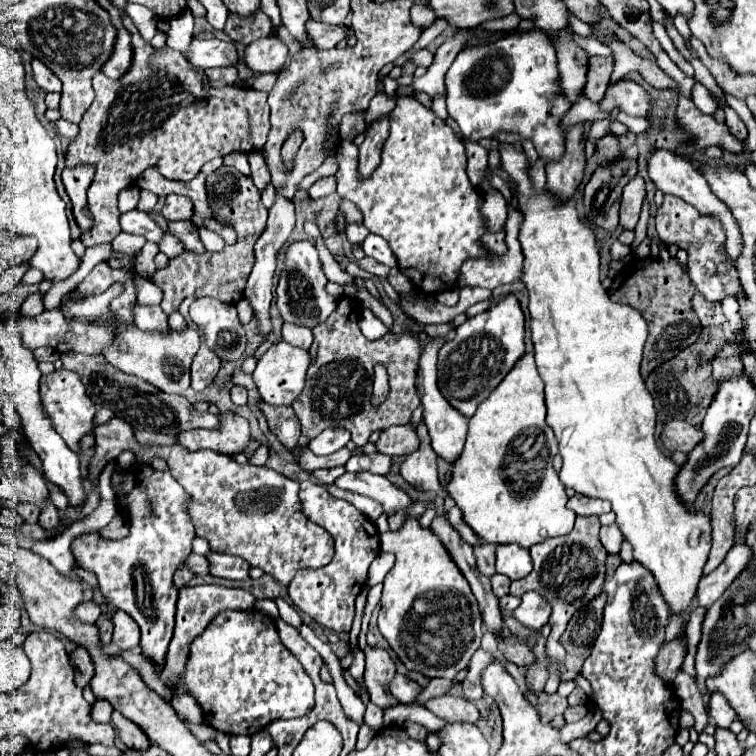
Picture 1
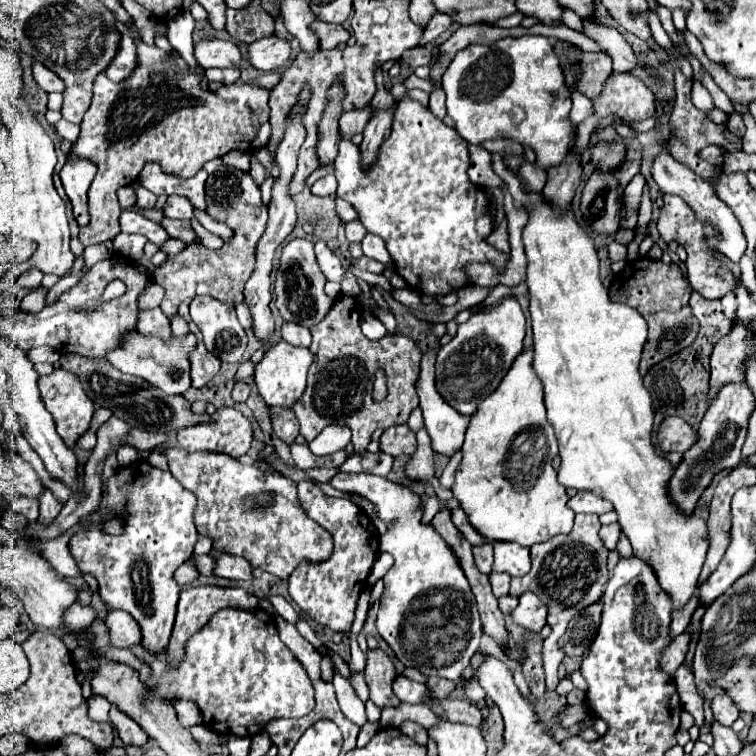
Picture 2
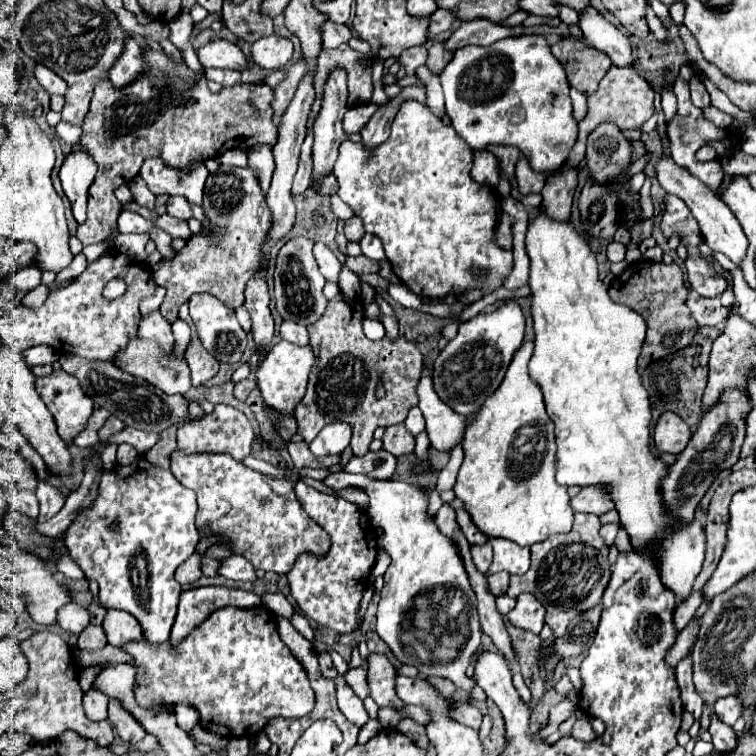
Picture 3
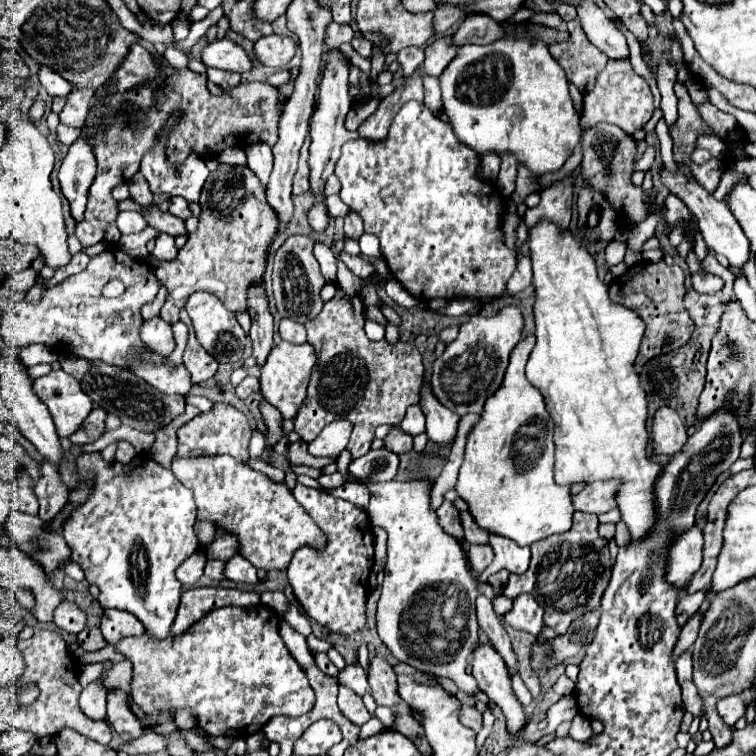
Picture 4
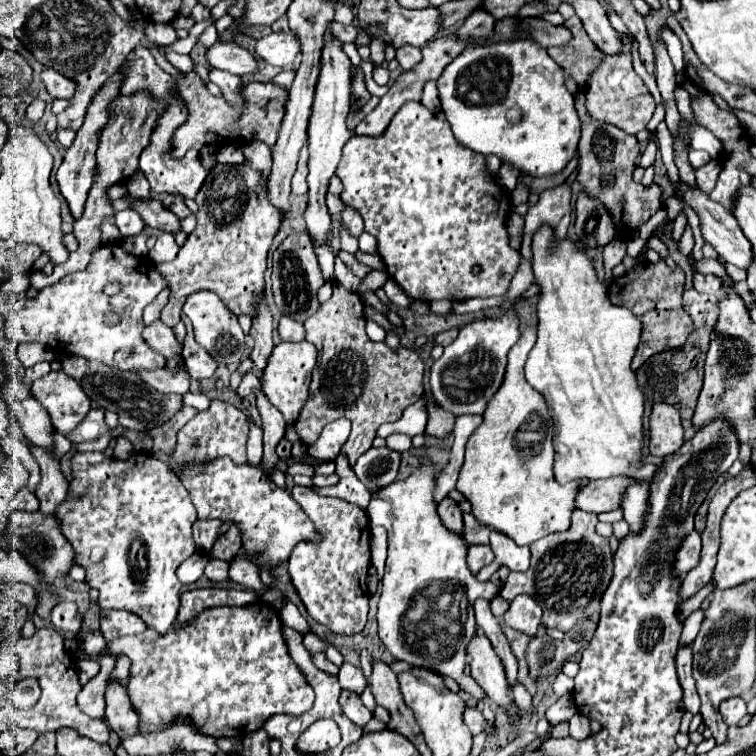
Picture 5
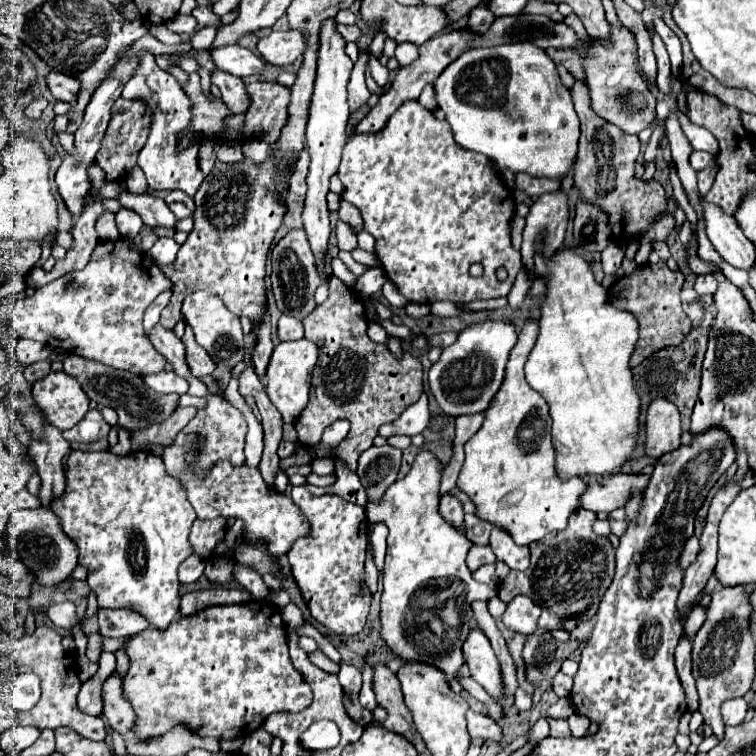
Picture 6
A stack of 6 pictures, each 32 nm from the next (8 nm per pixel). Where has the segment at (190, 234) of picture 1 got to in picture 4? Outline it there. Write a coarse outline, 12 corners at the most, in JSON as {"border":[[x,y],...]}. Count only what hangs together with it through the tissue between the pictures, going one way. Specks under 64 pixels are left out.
{"border":[[158,204],[142,208],[146,222],[170,236],[186,234],[184,220]]}

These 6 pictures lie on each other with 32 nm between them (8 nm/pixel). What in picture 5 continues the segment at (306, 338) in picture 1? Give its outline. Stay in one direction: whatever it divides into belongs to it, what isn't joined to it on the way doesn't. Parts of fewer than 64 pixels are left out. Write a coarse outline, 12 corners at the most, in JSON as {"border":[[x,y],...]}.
{"border":[[282,316],[278,334],[282,340],[304,340],[304,326]]}

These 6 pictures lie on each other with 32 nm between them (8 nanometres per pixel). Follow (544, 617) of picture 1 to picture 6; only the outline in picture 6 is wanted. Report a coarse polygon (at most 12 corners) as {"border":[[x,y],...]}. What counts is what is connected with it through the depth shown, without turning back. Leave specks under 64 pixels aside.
{"border":[[528,596],[508,602],[502,622],[508,630],[532,634],[540,606]]}

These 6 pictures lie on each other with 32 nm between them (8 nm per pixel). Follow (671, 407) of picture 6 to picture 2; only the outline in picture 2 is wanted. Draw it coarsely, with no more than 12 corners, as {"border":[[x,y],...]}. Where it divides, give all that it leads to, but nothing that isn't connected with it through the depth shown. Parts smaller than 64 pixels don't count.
{"border":[[678,416],[656,432],[662,452],[686,452],[696,432]]}

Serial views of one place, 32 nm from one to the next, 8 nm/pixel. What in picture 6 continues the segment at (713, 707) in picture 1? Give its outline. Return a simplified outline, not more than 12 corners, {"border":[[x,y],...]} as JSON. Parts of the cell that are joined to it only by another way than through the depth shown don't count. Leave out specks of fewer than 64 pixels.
{"border":[[746,700],[722,704],[726,726],[740,726],[746,716]]}

